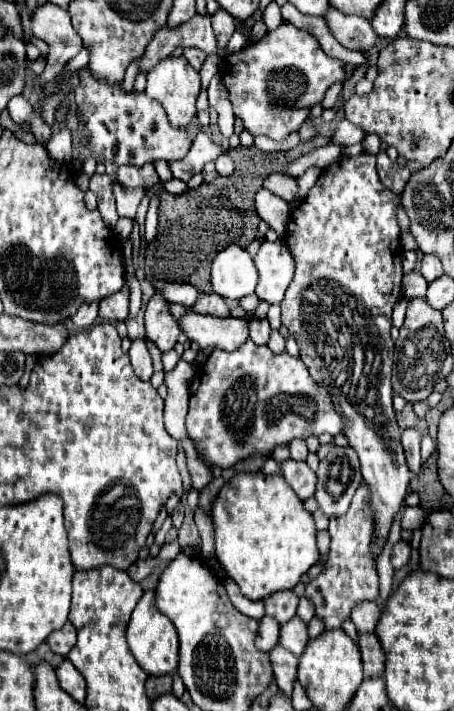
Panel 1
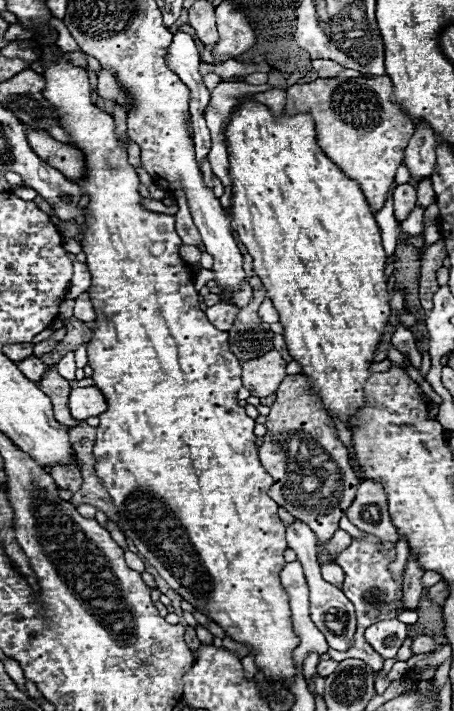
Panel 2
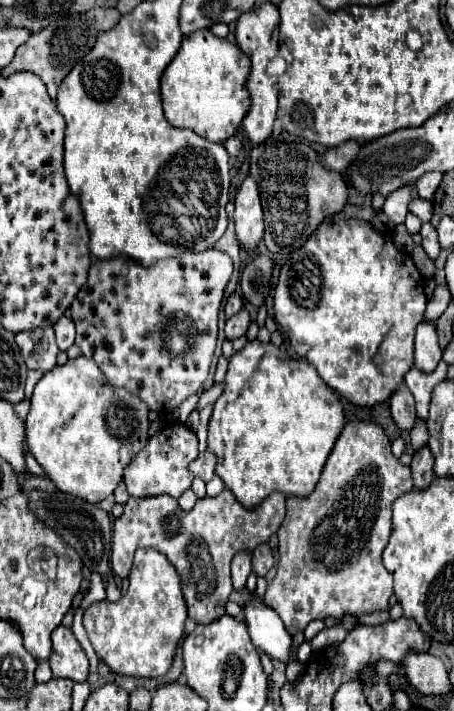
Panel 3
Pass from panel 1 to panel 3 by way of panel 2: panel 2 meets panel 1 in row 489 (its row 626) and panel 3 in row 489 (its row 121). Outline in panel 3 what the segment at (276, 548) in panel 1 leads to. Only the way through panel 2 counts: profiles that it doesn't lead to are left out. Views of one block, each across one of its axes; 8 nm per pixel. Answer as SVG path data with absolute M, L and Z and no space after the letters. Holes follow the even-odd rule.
M78 356L68 360L64 366L56 366L46 372L32 394L32 406L26 416L26 446L30 454L44 468L48 478L62 492L70 492L86 502L100 502L108 498L116 484L122 480L124 466L132 460L132 456L144 446L144 434L148 440L148 406L138 400L138 396L128 394L126 390L116 390L112 384L108 386L102 370L94 360L86 356ZM124 406L124 420L110 420L108 414L112 408Z

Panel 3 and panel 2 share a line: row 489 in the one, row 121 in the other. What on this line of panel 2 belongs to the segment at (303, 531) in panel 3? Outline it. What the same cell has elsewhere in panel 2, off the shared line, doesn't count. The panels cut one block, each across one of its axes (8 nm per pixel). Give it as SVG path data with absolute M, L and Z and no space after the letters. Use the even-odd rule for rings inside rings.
M318 78L308 84L294 84L286 88L286 94L286 114L310 112L314 116L318 146L348 178L360 184L372 212L378 212L386 202L396 168L404 160L404 150L414 134L410 116L390 100L390 78Z

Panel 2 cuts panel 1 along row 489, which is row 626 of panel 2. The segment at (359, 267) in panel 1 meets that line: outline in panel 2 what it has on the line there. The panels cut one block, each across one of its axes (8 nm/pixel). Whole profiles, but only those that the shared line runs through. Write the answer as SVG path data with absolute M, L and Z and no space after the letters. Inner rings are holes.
M396 618L380 620L366 628L364 638L366 642L384 658L396 658L398 648L408 636L408 626Z

